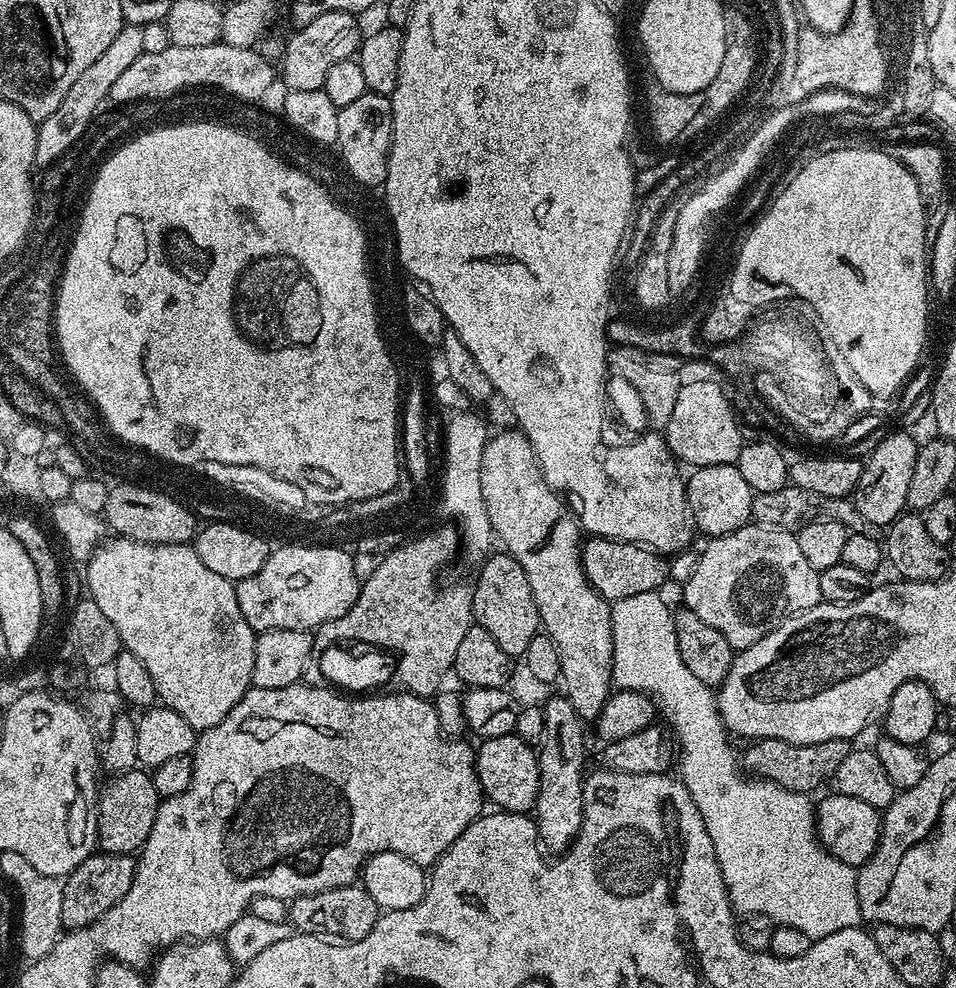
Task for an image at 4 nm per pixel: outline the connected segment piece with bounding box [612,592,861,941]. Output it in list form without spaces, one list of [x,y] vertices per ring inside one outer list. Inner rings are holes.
[[[660,592],[634,594],[612,604],[612,682],[626,692],[644,692],[654,698],[662,709],[667,727],[678,737],[679,779],[686,786],[694,806],[706,822],[706,834],[714,842],[714,854],[726,882],[728,897],[733,909],[741,917],[769,916],[777,925],[785,924],[806,934],[812,941],[834,934],[838,930],[857,927],[861,923],[858,894],[856,893],[857,869],[843,864],[823,848],[816,837],[814,804],[805,793],[786,790],[772,780],[753,778],[742,771],[738,748],[732,745],[733,737],[720,717],[717,697],[682,662],[678,654],[678,634],[674,634],[674,612],[663,600]]]

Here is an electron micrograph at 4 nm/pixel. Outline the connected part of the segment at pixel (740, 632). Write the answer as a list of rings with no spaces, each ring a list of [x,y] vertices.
[[[749,522],[725,536],[713,536],[707,543],[693,576],[682,586],[682,604],[714,626],[733,650],[754,646],[783,620],[821,603],[820,574],[806,562],[795,532]]]

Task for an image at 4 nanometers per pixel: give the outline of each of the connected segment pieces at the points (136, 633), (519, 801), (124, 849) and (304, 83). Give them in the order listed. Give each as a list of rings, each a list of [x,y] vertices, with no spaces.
[[[125,536],[105,539],[88,557],[86,567],[88,567],[87,595],[94,602],[98,602],[98,610],[102,610],[102,614],[106,614],[110,622],[114,622],[114,630],[118,630],[121,645],[127,651],[134,653],[146,665],[146,670],[150,670],[159,703],[163,707],[174,710],[174,714],[182,714],[182,718],[186,718],[186,722],[190,722],[190,726],[194,729],[207,730],[218,726],[218,722],[222,722],[222,718],[226,718],[226,714],[230,714],[230,710],[234,710],[234,706],[238,706],[241,698],[248,693],[248,689],[253,687],[254,646],[257,633],[253,632],[246,618],[242,618],[242,610],[238,610],[236,584],[222,578],[222,574],[214,574],[214,570],[209,570],[203,564],[202,558],[198,558],[195,547],[187,544],[143,544]]]
[[[515,734],[489,740],[481,739],[479,744],[475,749],[476,773],[485,797],[491,803],[493,800],[497,809],[531,813],[536,807],[540,789],[540,758],[537,749]]]
[[[144,770],[121,772],[108,785],[101,787],[96,802],[96,838],[99,847],[115,856],[139,853],[146,838],[150,838],[150,826],[158,814],[162,797],[156,793],[151,775]]]
[[[331,12],[322,14],[322,18],[314,18],[310,26],[302,26],[295,29],[288,40],[288,45],[284,48],[284,72],[282,68],[282,80],[284,76],[284,88],[288,90],[318,90],[324,87],[326,74],[334,62],[342,62],[355,57],[360,50],[362,31],[360,32],[361,21],[357,17],[346,14],[345,12]]]

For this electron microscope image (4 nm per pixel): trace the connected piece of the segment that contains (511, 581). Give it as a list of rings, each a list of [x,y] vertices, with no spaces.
[[[500,550],[481,566],[480,577],[472,584],[472,614],[475,623],[490,630],[494,642],[513,658],[523,657],[526,646],[530,646],[530,638],[541,631],[538,606],[530,582],[526,582],[526,570],[522,570],[520,563],[507,551]]]

